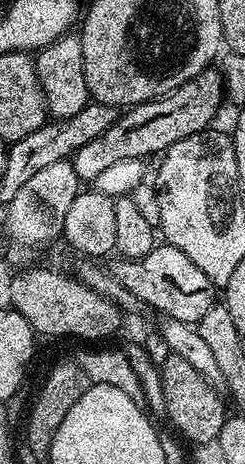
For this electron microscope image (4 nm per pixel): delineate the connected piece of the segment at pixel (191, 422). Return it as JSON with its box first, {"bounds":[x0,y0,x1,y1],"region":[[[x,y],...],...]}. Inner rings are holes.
{"bounds":[160,354,228,442],"region":[[[170,354],[160,365],[160,380],[163,382],[164,404],[166,405],[165,417],[170,417],[170,422],[190,442],[210,442],[217,439],[220,428],[224,428],[228,411],[223,395],[217,394],[215,383],[210,382],[196,370],[184,356]]]}

